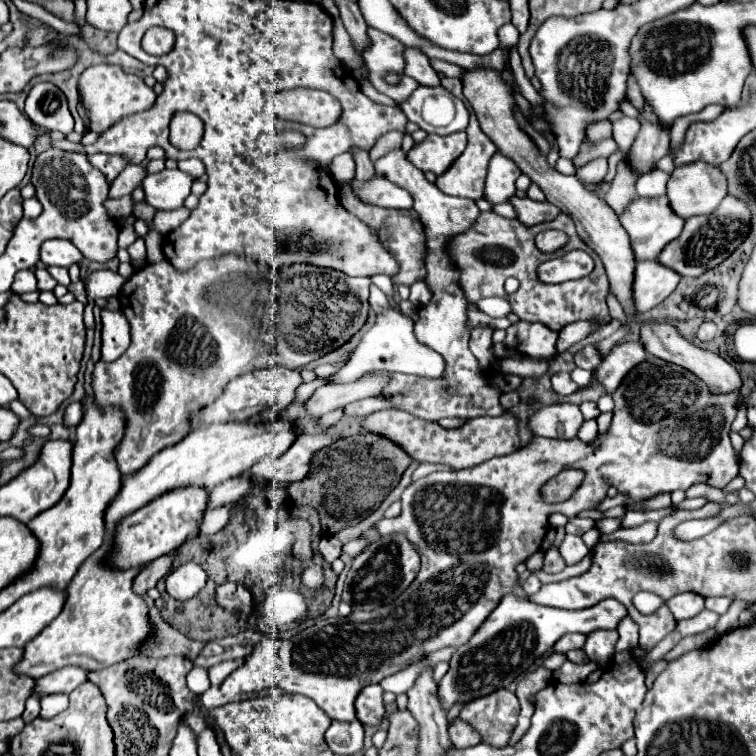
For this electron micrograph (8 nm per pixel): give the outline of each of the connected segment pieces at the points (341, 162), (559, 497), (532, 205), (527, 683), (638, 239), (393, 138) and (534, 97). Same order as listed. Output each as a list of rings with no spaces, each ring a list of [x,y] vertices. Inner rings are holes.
[[[344,152],[332,162],[332,176],[336,182],[346,182],[354,178],[354,156],[352,152]]]
[[[562,470],[556,480],[548,480],[542,488],[542,498],[546,502],[564,502],[572,496],[572,492],[582,484],[584,472],[578,470]]]
[[[514,196],[510,204],[516,208],[518,220],[526,226],[536,226],[540,222],[554,220],[560,214],[560,208],[556,208],[552,202],[536,202],[536,200],[530,200],[528,196],[526,198]]]
[[[544,666],[528,672],[520,682],[518,682],[518,688],[516,688],[516,696],[520,700],[520,716],[518,716],[518,724],[512,732],[512,738],[510,738],[510,744],[516,744],[524,732],[528,730],[528,724],[530,724],[530,718],[534,714],[534,694],[540,692],[540,688],[544,688],[548,682],[552,680],[552,672]]]
[[[666,196],[638,198],[638,200],[630,202],[626,212],[620,216],[620,224],[630,234],[630,242],[632,242],[632,250],[636,254],[636,260],[654,260],[654,258],[658,258],[658,254],[662,252],[662,248],[668,242],[672,242],[676,236],[680,236],[682,226],[684,226],[684,218],[680,218],[680,216],[676,216],[676,212],[672,212]]]
[[[393,130],[391,132],[388,132],[381,138],[379,138],[375,145],[372,147],[374,154],[377,154],[378,148],[378,156],[373,155],[370,157],[372,162],[375,162],[380,157],[384,156],[384,154],[388,153],[390,150],[393,150],[394,148],[398,148],[402,145],[403,140],[403,134],[397,130]],[[378,144],[378,147],[375,147]]]
[[[514,46],[510,53],[510,65],[513,69],[516,83],[520,88],[521,94],[533,105],[544,108],[546,100],[532,86],[530,80],[526,77],[522,67],[521,57],[518,53],[517,46]]]

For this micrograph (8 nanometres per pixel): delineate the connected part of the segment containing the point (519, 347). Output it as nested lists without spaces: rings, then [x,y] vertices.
[[[516,322],[506,330],[504,344],[526,356],[554,360],[556,358],[556,340],[558,340],[558,332],[546,328],[544,324]]]

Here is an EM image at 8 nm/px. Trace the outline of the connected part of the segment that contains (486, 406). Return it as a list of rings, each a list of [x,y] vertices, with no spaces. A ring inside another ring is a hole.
[[[426,246],[426,278],[428,290],[432,292],[432,300],[418,310],[418,320],[414,322],[418,342],[430,346],[440,352],[446,360],[444,380],[424,382],[422,388],[412,388],[412,382],[396,380],[396,374],[390,374],[392,380],[384,388],[382,398],[392,400],[392,404],[400,410],[406,410],[424,420],[442,420],[442,418],[478,418],[478,416],[500,416],[504,410],[498,404],[498,390],[490,388],[490,380],[478,368],[474,354],[468,348],[470,328],[468,328],[468,300],[464,290],[460,288],[458,268],[448,252],[448,246]],[[428,322],[428,326],[426,326]],[[448,388],[448,390],[444,390]]]

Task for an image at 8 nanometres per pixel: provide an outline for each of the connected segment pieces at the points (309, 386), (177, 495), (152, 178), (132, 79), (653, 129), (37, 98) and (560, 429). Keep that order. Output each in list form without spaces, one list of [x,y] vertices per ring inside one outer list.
[[[316,378],[312,382],[302,383],[296,390],[296,398],[294,402],[304,402],[306,401],[314,391],[326,384],[326,382],[321,378]]]
[[[188,486],[188,488],[176,488],[172,492],[164,492],[164,496],[158,496],[156,500],[128,514],[120,522],[114,534],[114,552],[110,562],[114,564],[114,568],[132,568],[138,564],[148,564],[156,558],[162,558],[174,552],[188,538],[198,534],[206,508],[208,508],[206,488]]]
[[[162,170],[158,174],[150,174],[142,180],[142,188],[146,194],[146,204],[154,210],[176,210],[184,204],[186,196],[190,194],[192,176],[186,172]]]
[[[110,64],[86,68],[78,80],[78,94],[88,112],[88,130],[94,130],[94,132],[108,130],[122,116],[148,110],[156,100],[154,90],[148,88],[140,76],[126,74],[122,72],[120,66],[110,66]]]
[[[644,100],[644,108],[638,116],[642,128],[638,132],[636,142],[630,148],[630,162],[640,170],[648,172],[654,168],[654,162],[668,154],[670,146],[670,134],[666,130],[666,124],[656,120],[656,114],[652,112],[652,106]]]
[[[38,82],[32,86],[26,98],[24,112],[34,124],[40,124],[40,128],[58,130],[62,134],[68,134],[74,128],[68,100],[64,92],[52,82]]]
[[[552,404],[536,410],[528,418],[528,428],[534,436],[544,438],[576,438],[576,432],[580,430],[584,422],[584,416],[578,408],[578,404]]]

